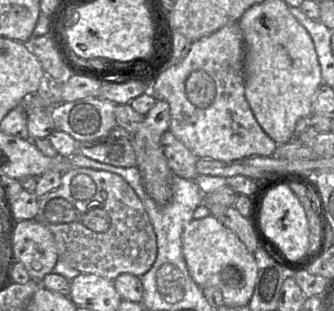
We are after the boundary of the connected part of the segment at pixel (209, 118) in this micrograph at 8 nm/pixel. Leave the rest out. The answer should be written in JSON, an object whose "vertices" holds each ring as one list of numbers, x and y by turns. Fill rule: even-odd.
{"vertices":[[238,23,224,26,218,31,192,42,183,61,169,66,149,91,157,101,164,100,170,106,169,131,196,157,231,162,252,156,270,157,278,144,263,130,245,97,244,41]]}

